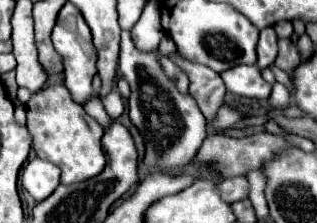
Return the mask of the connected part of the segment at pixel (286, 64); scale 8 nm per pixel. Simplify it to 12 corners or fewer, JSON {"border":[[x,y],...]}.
{"border":[[279,39],[275,67],[293,73],[301,63],[297,47]]}

